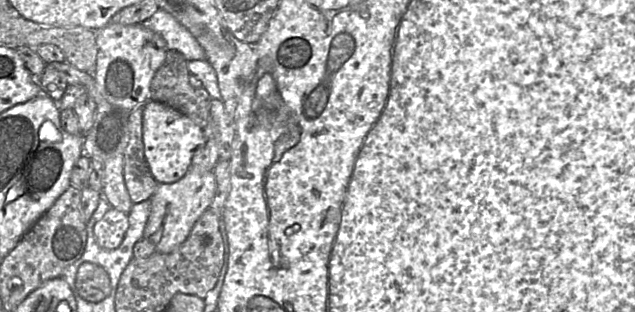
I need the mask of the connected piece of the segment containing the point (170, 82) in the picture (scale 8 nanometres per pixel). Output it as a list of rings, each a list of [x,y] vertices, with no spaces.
[[[168,50],[164,63],[152,78],[150,100],[171,107],[204,130],[209,123],[212,98],[203,87],[192,87],[189,76],[185,57]]]

